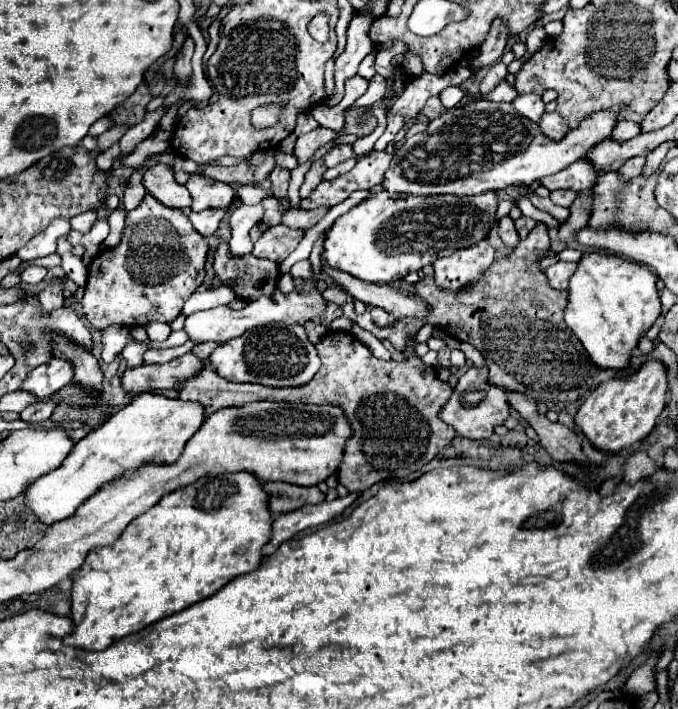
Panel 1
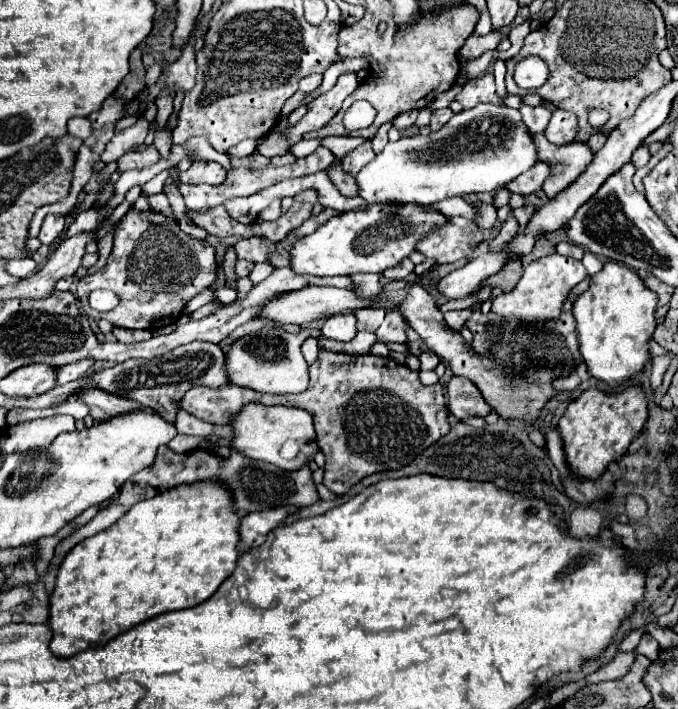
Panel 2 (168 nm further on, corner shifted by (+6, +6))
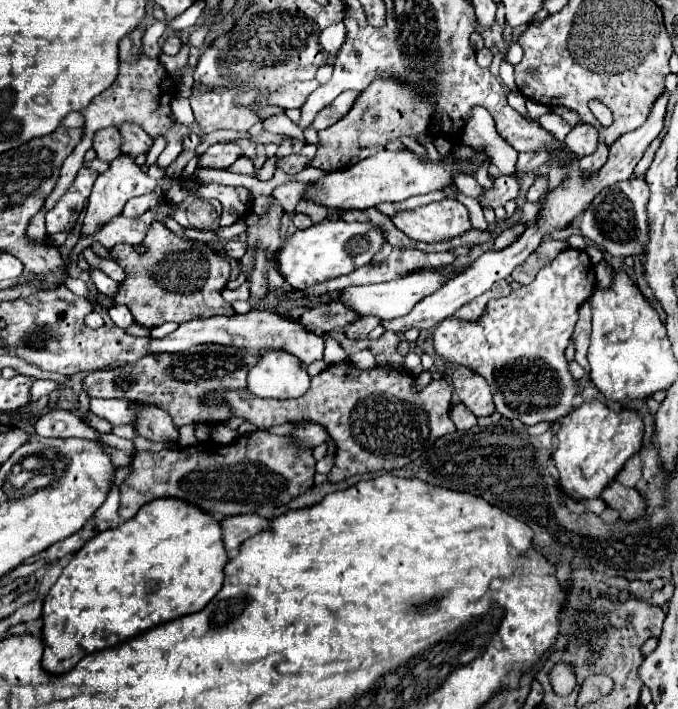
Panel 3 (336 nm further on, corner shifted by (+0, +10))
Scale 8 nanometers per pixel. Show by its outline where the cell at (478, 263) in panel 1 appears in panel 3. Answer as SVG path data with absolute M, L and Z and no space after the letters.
M454 198L430 202L414 210L402 210L390 216L392 224L412 240L438 242L470 230L468 210Z

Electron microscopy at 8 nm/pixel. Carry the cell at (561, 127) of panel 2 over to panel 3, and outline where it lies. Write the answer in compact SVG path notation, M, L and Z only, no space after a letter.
M582 124L582 126L574 126L570 136L564 140L566 146L572 148L572 152L576 152L580 158L594 154L598 148L598 130L590 124Z

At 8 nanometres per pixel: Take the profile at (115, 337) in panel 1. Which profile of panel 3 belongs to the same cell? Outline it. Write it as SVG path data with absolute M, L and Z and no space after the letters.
M34 380L32 388L30 388L30 400L38 400L44 394L50 394L56 390L56 382L54 380Z

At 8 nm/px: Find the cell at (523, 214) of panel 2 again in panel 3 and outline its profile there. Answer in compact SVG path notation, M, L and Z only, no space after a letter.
M538 174L536 180L534 180L534 184L532 184L530 190L528 190L528 200L530 200L530 202L536 202L536 200L546 192L546 188L548 188L548 176Z

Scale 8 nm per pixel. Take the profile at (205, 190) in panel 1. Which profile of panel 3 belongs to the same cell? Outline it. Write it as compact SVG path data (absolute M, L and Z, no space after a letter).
M218 142L212 144L202 156L200 156L200 166L208 168L226 168L234 164L234 160L242 158L244 152L236 142Z

